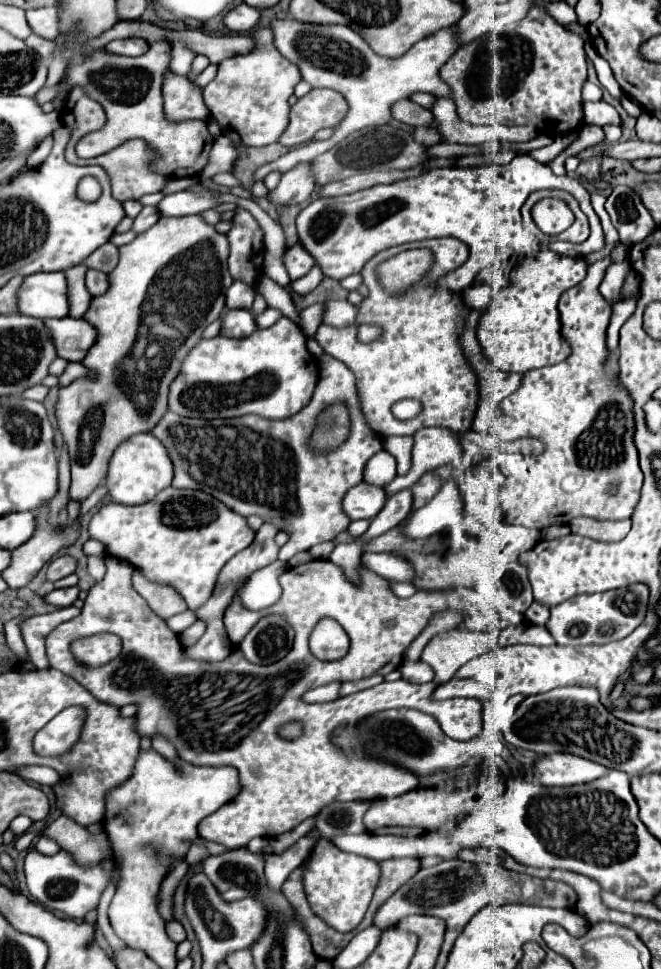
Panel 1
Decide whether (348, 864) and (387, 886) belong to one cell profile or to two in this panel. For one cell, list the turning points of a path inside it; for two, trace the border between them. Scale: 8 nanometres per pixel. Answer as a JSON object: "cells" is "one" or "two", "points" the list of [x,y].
{"cells":"two","points":[[355,932],[355,928],[365,917],[380,880],[381,871],[378,862]]}

